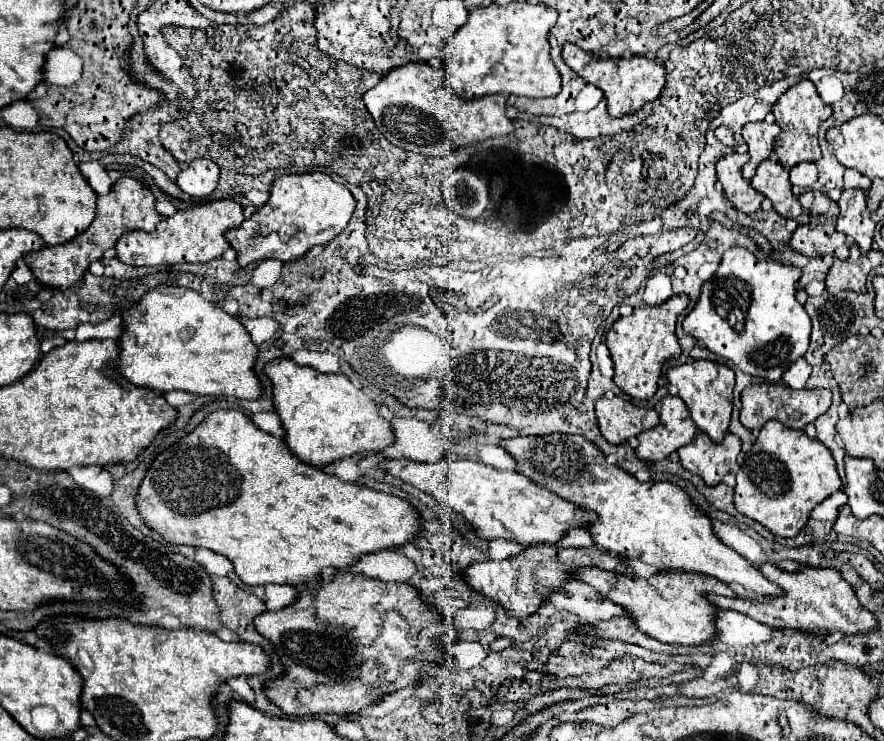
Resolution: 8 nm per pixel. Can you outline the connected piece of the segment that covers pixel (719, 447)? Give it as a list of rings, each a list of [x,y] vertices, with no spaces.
[[[698,433],[696,439],[678,451],[680,463],[686,471],[704,479],[706,485],[718,485],[740,455],[742,441],[726,433],[722,443],[714,443],[706,433]]]

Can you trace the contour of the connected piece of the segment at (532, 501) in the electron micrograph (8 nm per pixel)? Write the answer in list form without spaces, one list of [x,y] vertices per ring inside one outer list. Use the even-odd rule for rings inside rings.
[[[440,457],[436,463],[418,463],[418,461],[410,461],[410,459],[392,459],[392,461],[388,461],[388,473],[394,475],[396,479],[402,479],[404,483],[432,495],[438,503],[454,509],[458,515],[462,515],[462,519],[482,539],[508,539],[508,541],[516,541],[520,545],[556,543],[556,541],[560,541],[560,537],[568,529],[586,527],[588,523],[592,523],[596,519],[594,513],[584,511],[584,509],[556,497],[548,489],[536,485],[534,481],[530,481],[528,477],[524,477],[524,475],[520,475],[516,471],[500,471],[500,469],[494,469],[490,465],[484,465],[484,463],[478,463],[478,461],[472,461],[472,459],[450,461],[448,457]]]

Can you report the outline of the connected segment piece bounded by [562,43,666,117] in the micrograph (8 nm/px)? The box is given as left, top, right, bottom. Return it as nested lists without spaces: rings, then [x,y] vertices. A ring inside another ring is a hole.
[[[566,43],[562,49],[562,59],[564,63],[580,75],[586,83],[596,85],[598,89],[604,91],[606,103],[608,103],[608,113],[612,117],[624,117],[640,111],[644,103],[654,101],[660,97],[662,87],[666,83],[664,79],[664,67],[648,57],[630,57],[630,59],[598,59],[590,53],[584,53],[580,47]]]

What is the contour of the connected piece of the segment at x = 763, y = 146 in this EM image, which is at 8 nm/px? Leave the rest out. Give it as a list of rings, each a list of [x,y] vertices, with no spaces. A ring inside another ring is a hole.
[[[748,123],[742,127],[742,137],[748,145],[748,153],[750,153],[750,161],[742,167],[742,175],[746,181],[750,181],[754,177],[756,167],[770,157],[772,147],[776,137],[780,135],[780,127],[776,123]]]

